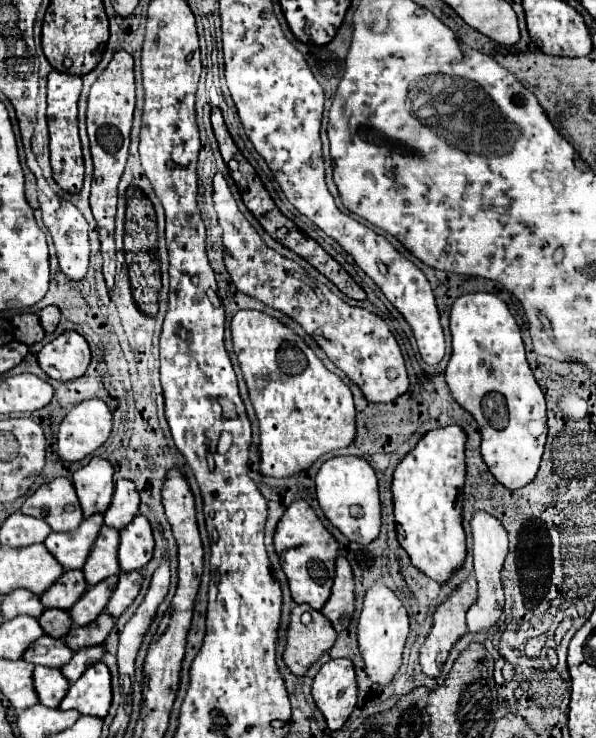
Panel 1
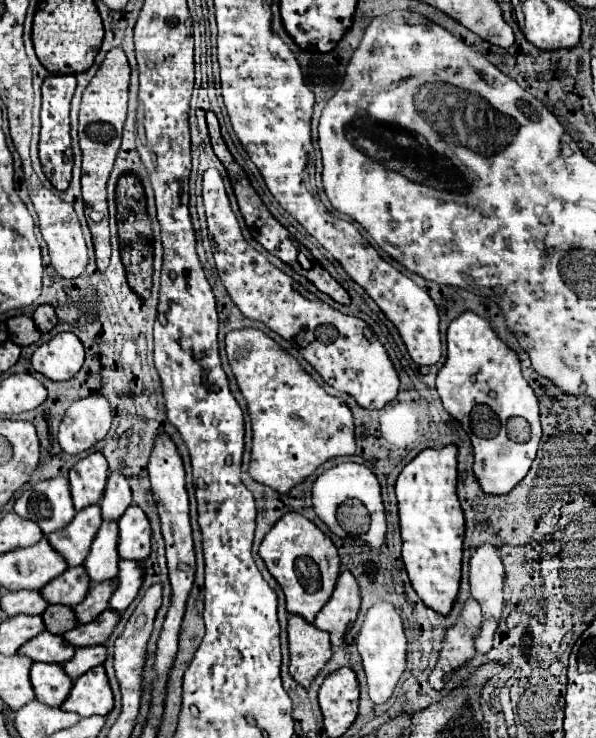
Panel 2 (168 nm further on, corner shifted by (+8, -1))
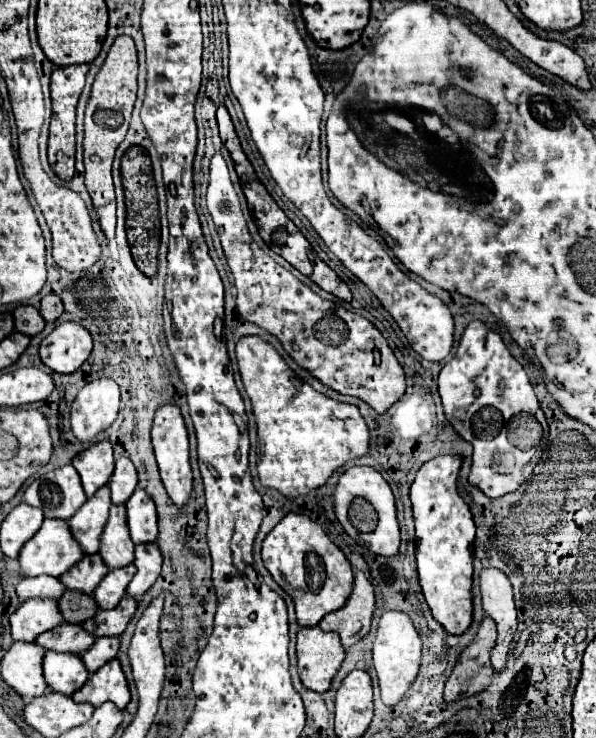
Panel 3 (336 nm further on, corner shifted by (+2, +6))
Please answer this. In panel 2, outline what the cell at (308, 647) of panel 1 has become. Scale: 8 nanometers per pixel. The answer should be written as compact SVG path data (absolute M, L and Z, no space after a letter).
M299 616L289 618L287 632L291 656L289 672L295 682L299 682L303 688L309 688L315 676L333 656L329 634L321 632L319 628L315 628Z

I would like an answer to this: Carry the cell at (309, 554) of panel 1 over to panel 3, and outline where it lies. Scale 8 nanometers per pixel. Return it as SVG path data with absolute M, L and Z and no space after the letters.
M287 513L263 541L263 563L271 577L291 595L299 625L317 625L323 615L345 605L353 587L351 563L327 537L323 527L307 515Z

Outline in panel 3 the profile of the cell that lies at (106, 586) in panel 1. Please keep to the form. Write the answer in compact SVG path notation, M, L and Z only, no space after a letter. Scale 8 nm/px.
M133 565L109 571L103 577L103 581L97 585L95 593L93 593L95 603L99 605L99 609L113 609L113 607L117 607L117 603L125 595L125 589L127 589L129 581L133 579L133 575L135 575L135 567Z

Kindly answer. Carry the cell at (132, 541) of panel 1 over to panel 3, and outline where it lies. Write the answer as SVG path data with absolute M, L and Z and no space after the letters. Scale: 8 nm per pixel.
M135 489L125 507L133 543L153 543L157 539L157 513L153 499L143 489Z

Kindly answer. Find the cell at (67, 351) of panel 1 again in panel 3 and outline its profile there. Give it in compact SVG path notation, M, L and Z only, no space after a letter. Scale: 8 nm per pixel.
M79 323L57 325L41 343L41 361L55 373L77 371L91 353L91 335Z

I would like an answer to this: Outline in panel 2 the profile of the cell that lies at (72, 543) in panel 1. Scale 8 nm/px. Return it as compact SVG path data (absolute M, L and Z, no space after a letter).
M93 504L89 508L79 510L65 528L49 534L49 542L67 560L69 566L79 566L85 562L99 526L101 508Z

